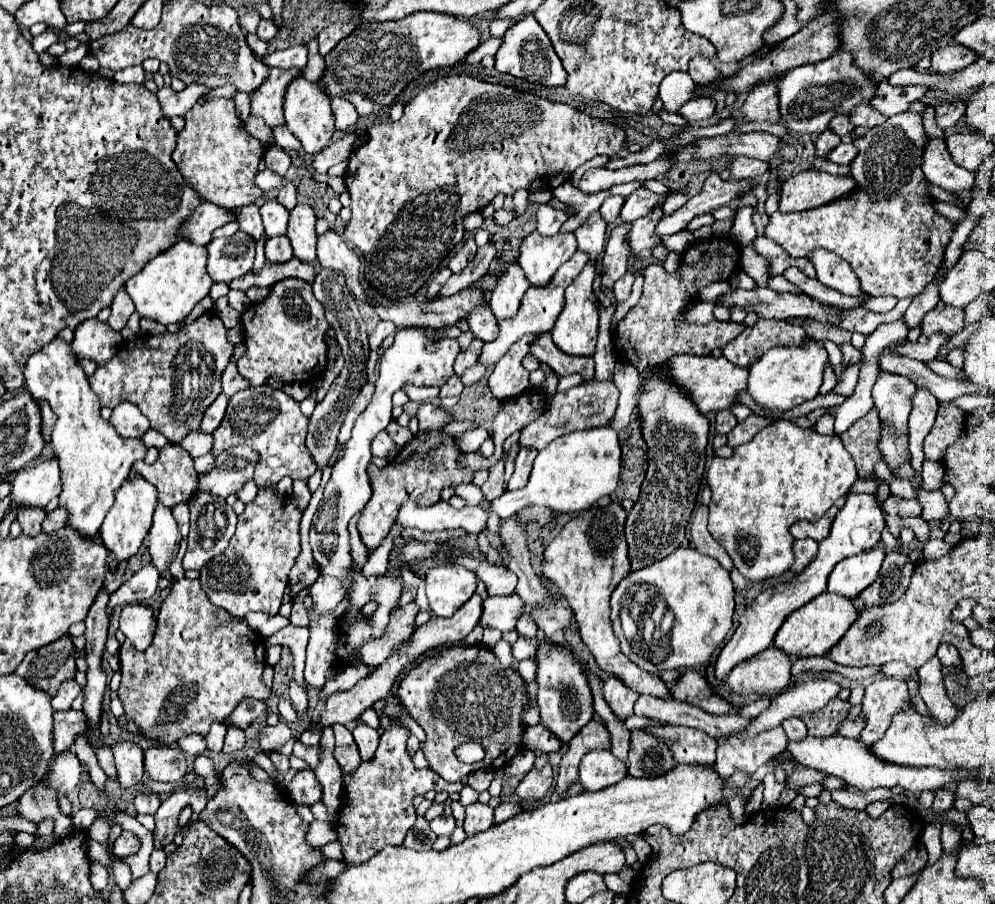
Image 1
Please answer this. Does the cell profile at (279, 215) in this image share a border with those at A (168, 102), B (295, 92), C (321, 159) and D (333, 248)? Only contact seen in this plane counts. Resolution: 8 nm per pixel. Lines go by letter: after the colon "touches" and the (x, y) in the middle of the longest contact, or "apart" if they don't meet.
A: apart
B: apart
C: apart
D: apart

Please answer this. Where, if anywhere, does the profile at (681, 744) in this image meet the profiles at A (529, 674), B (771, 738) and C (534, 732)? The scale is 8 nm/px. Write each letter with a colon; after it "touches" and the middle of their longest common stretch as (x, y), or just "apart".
A: apart
B: touches (715, 753)
C: apart

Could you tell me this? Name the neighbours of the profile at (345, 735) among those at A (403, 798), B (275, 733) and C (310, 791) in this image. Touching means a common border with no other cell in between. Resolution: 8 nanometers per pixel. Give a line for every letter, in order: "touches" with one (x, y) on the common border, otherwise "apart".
A: touches (353, 770)
B: apart
C: apart

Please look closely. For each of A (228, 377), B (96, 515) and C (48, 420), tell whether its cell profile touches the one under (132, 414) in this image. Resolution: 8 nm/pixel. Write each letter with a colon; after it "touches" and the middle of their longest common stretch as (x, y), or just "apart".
A: apart
B: touches (119, 434)
C: apart

